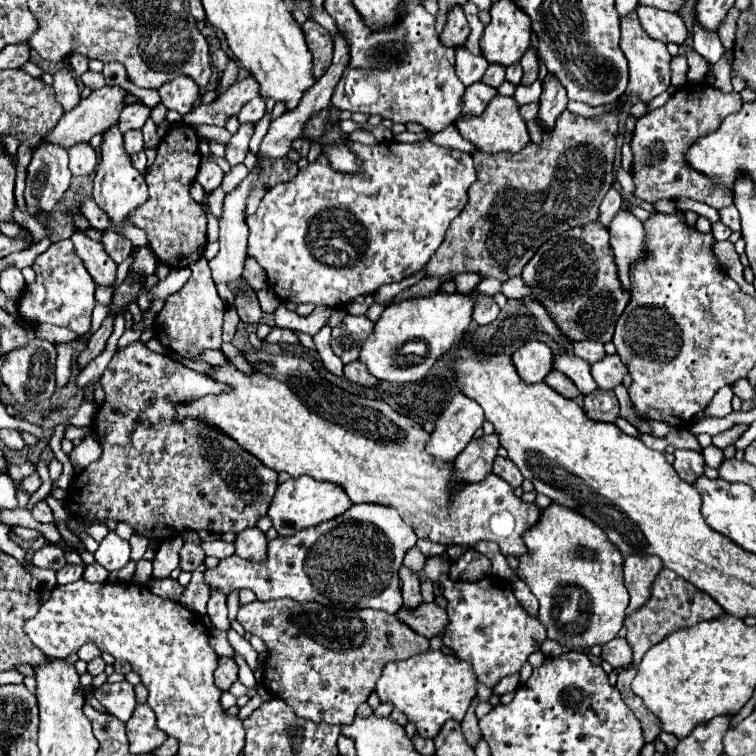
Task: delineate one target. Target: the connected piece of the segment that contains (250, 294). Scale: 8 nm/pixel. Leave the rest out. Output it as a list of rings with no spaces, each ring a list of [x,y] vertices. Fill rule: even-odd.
[[[246,286],[246,290],[248,290],[248,292],[236,296],[234,306],[236,306],[236,310],[238,310],[240,320],[250,322],[250,324],[256,324],[256,322],[260,320],[260,316],[262,316],[262,310],[260,310],[260,306],[258,306],[258,300],[256,300],[254,290],[250,290],[248,286]]]

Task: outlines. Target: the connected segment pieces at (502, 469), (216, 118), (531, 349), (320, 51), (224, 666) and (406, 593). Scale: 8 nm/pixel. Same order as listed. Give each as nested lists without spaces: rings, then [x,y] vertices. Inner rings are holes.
[[[496,458],[494,460],[494,470],[492,470],[494,474],[498,474],[500,478],[504,478],[512,488],[518,488],[520,484],[522,484],[522,474],[520,474],[520,470],[518,470],[518,466],[510,460],[510,458]]]
[[[250,74],[244,80],[232,84],[222,96],[218,96],[212,104],[198,104],[194,106],[182,120],[184,122],[198,122],[198,124],[214,124],[224,126],[232,114],[238,114],[240,108],[250,102],[254,96],[260,96],[260,84]]]
[[[526,342],[512,354],[512,364],[526,384],[536,384],[552,370],[552,352],[544,342]]]
[[[304,22],[302,24],[302,32],[306,36],[306,44],[308,44],[308,50],[312,52],[314,56],[314,66],[312,66],[312,74],[314,78],[320,78],[326,68],[330,66],[330,60],[332,60],[332,38],[330,34],[318,24],[318,22]]]
[[[220,658],[220,664],[214,672],[214,682],[222,692],[226,692],[238,680],[238,664],[234,658]]]
[[[402,566],[398,576],[400,576],[400,580],[402,580],[404,606],[416,608],[416,606],[422,602],[422,596],[420,596],[420,576],[418,576],[412,568],[408,568],[408,566]]]

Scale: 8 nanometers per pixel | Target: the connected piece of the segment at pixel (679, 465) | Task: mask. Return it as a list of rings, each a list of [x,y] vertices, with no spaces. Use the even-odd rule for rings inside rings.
[[[676,450],[674,456],[676,456],[674,470],[678,472],[678,476],[684,482],[694,484],[694,480],[698,478],[698,474],[704,474],[704,470],[702,470],[704,458],[702,458],[700,452],[694,452],[694,450]]]

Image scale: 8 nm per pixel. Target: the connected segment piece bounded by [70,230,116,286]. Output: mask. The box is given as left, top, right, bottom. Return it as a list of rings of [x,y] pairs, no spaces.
[[[74,230],[70,240],[74,242],[76,254],[82,258],[82,262],[88,268],[94,282],[112,286],[114,278],[116,278],[116,262],[110,260],[110,256],[106,256],[102,244],[88,238],[86,232],[82,232],[82,230]]]

